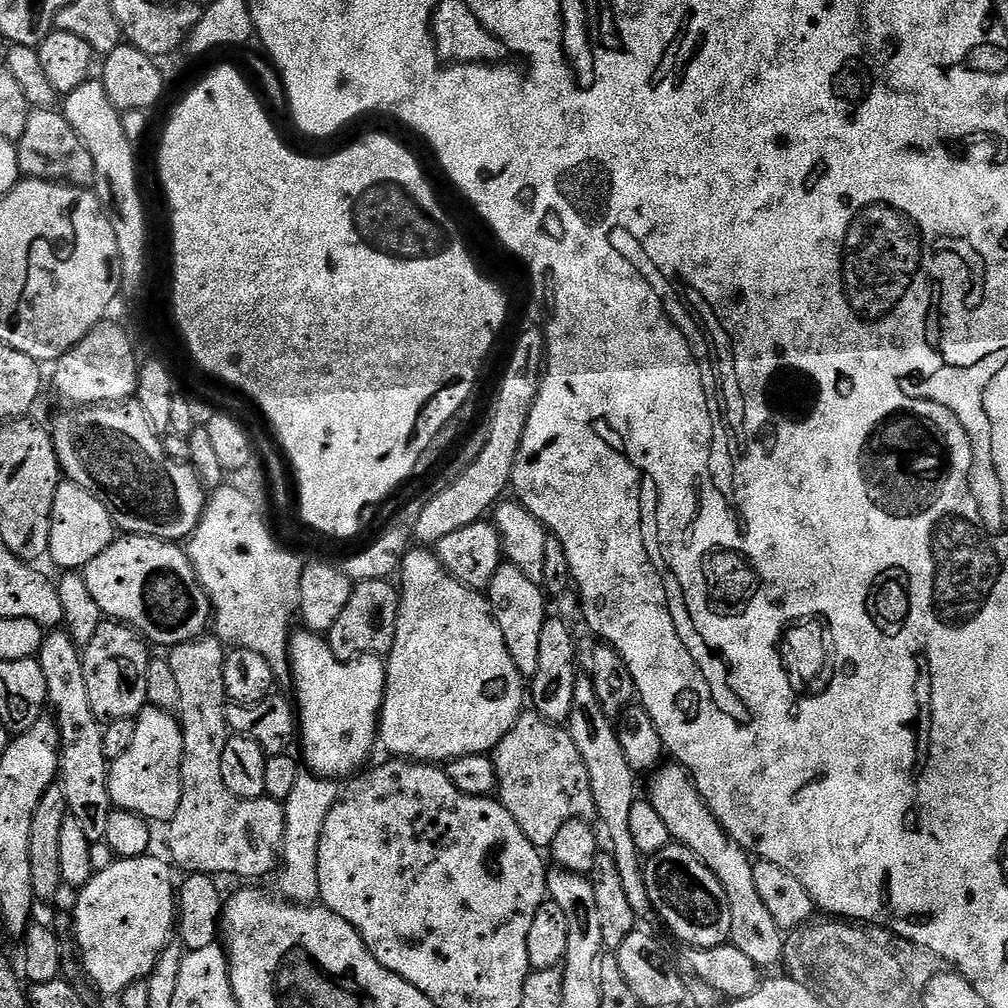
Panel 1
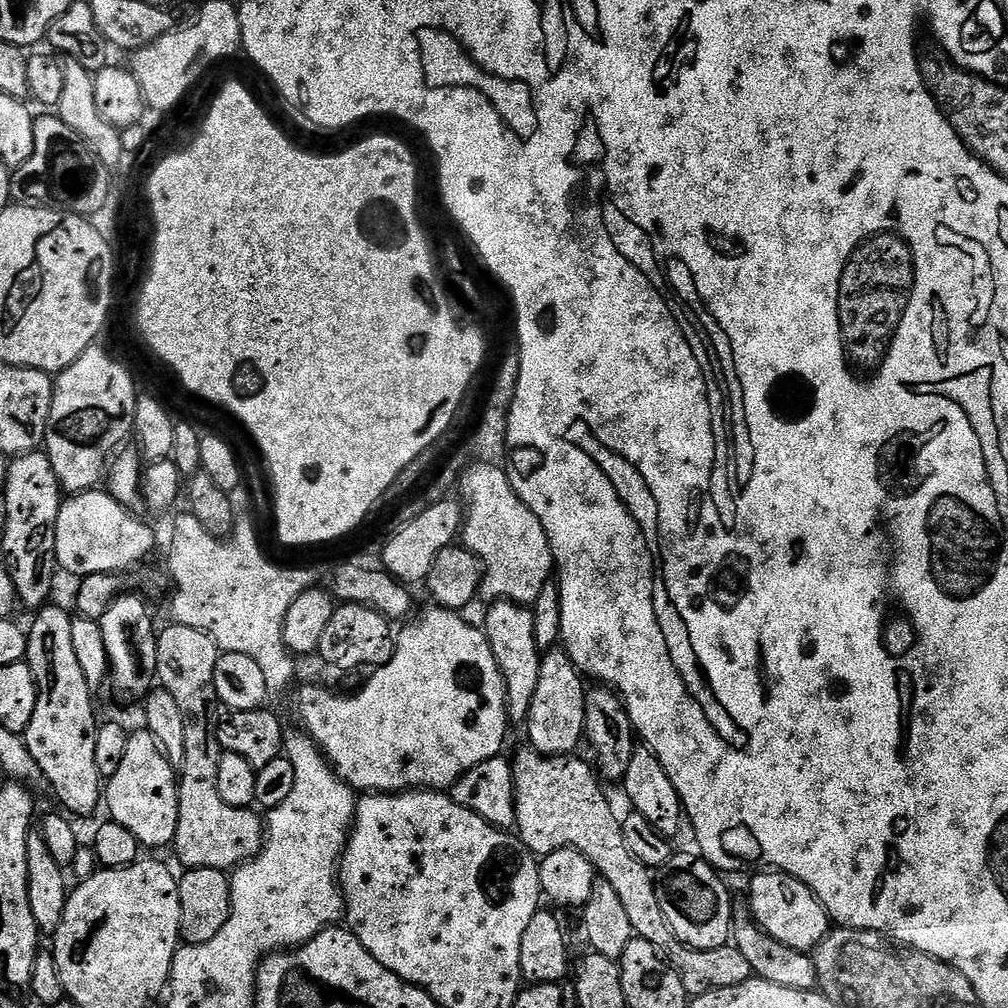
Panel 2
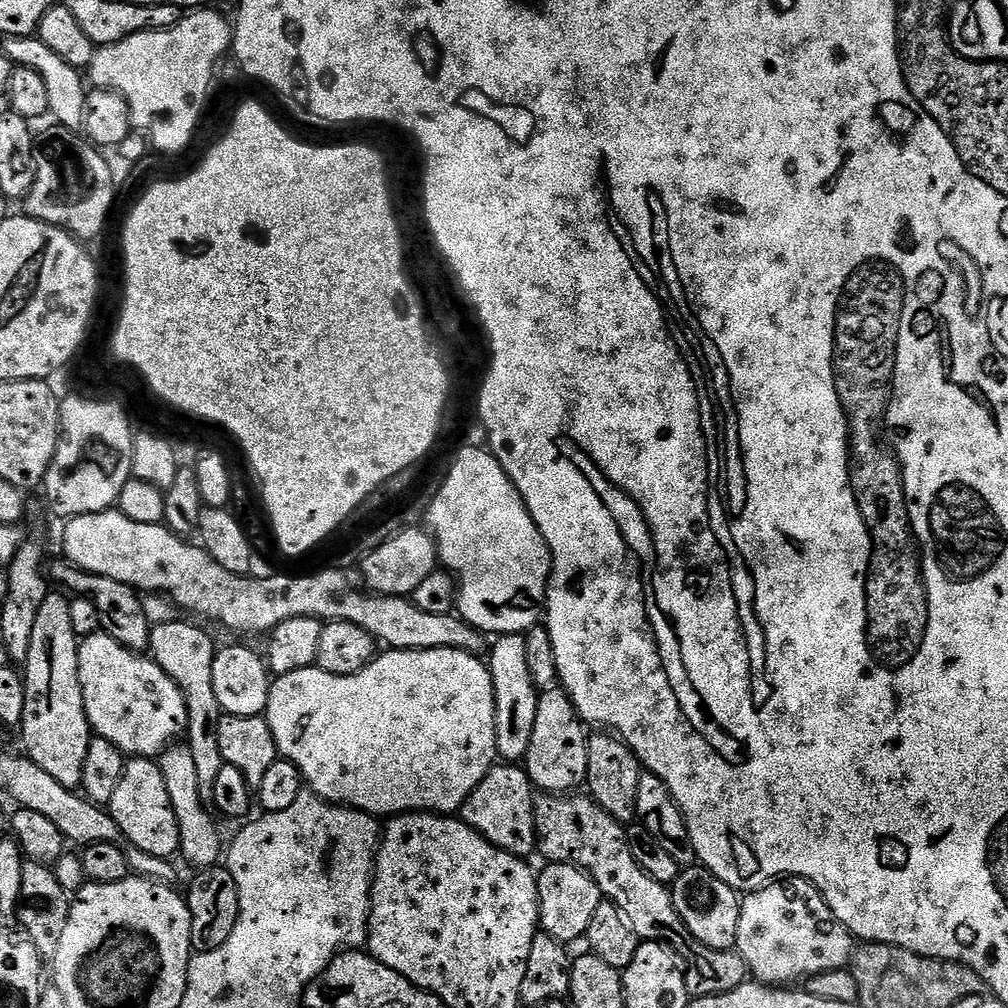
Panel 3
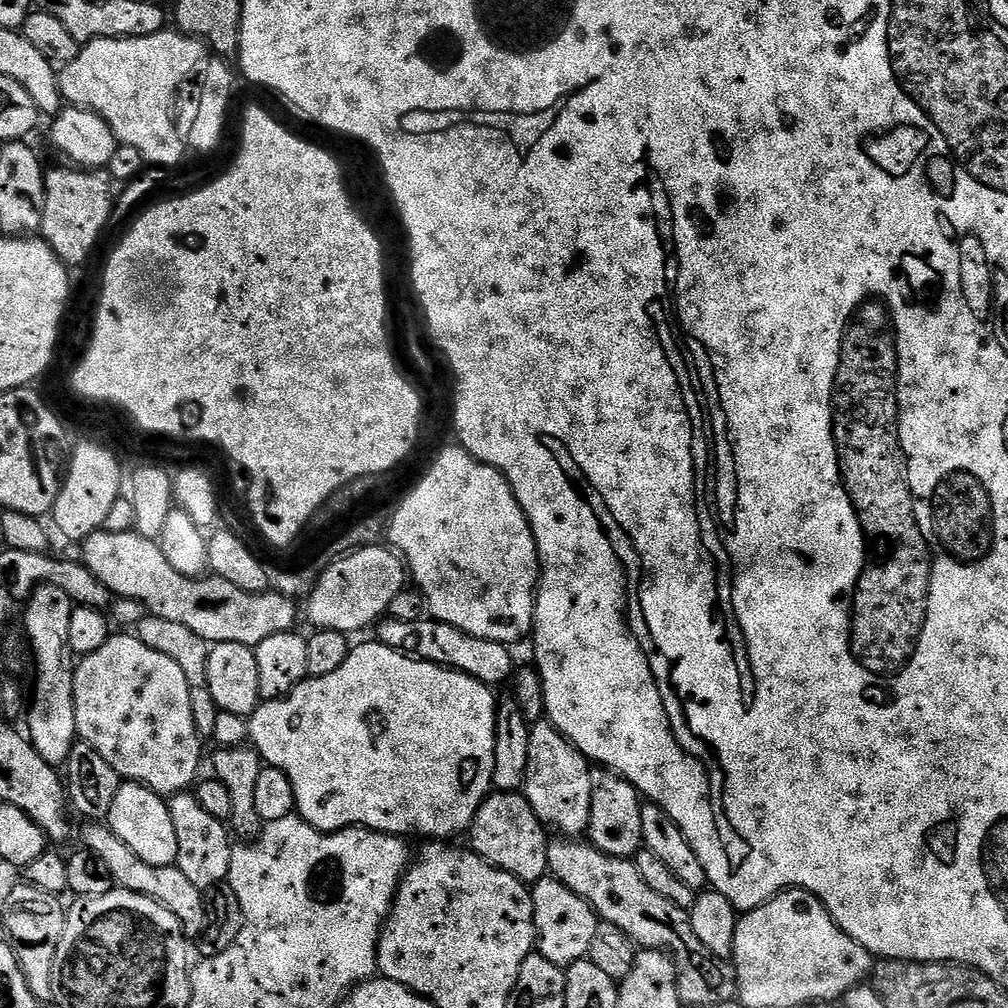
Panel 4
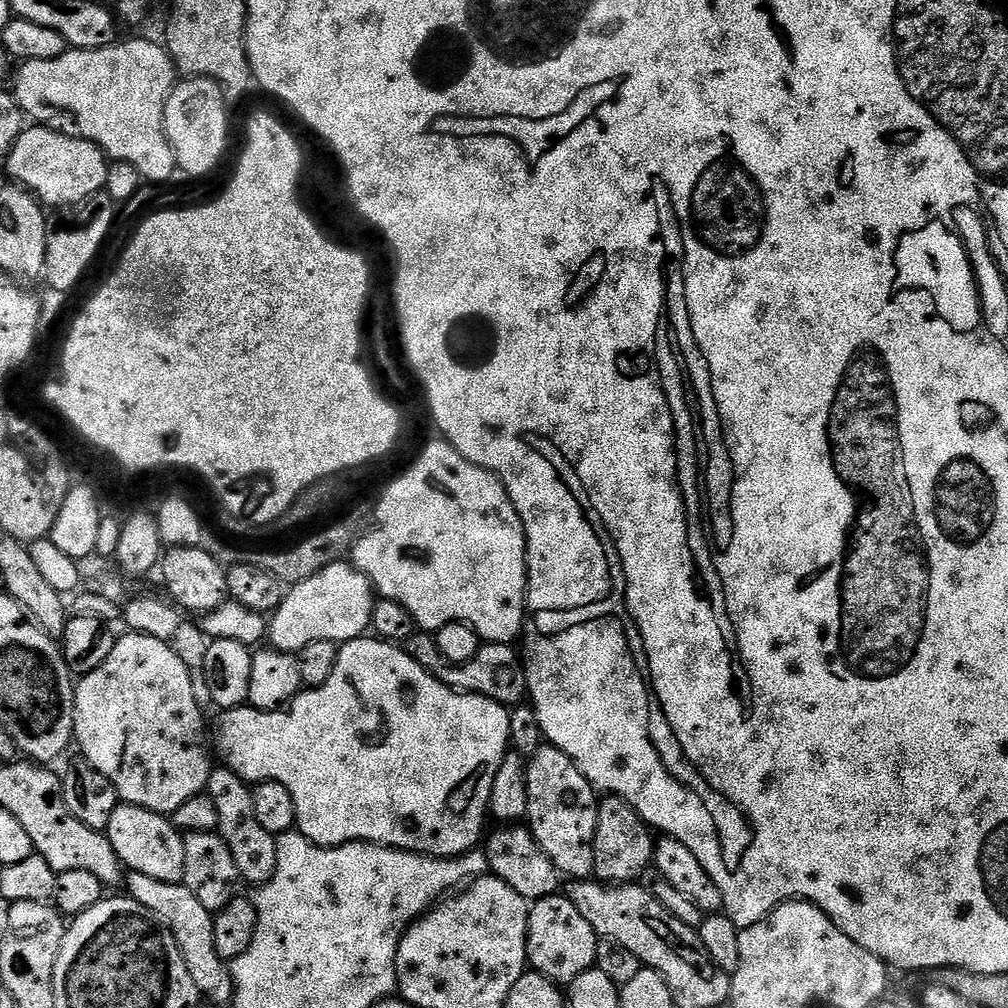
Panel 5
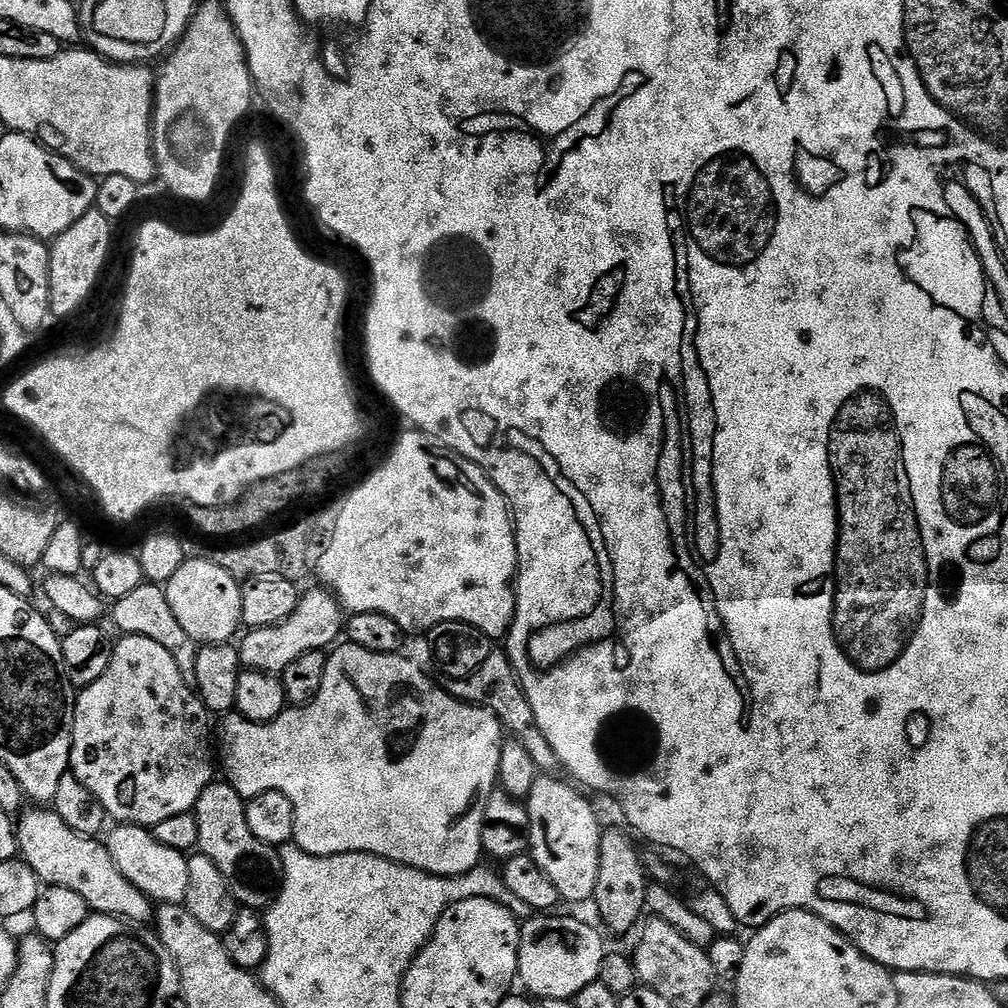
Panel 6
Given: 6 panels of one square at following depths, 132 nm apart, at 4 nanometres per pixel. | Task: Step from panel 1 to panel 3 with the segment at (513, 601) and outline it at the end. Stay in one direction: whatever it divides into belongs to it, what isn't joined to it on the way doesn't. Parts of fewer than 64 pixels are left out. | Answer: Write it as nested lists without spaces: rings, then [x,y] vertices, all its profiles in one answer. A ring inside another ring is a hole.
[[[523,635],[495,637],[491,641],[486,663],[494,686],[494,738],[497,757],[504,762],[523,761],[530,750],[530,738],[534,735],[534,718],[538,718],[540,701],[540,693],[537,692],[534,682],[530,682],[530,670],[526,663],[526,642]]]

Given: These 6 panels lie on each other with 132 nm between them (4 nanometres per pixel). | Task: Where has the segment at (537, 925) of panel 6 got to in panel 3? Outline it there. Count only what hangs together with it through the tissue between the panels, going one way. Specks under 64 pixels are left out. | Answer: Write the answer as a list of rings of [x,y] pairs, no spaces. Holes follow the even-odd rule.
[[[551,862],[539,869],[536,878],[538,902],[540,903],[540,928],[543,935],[552,936],[561,944],[571,945],[571,940],[587,937],[590,918],[594,918],[594,910],[598,910],[600,887],[587,872],[572,864],[553,864]]]

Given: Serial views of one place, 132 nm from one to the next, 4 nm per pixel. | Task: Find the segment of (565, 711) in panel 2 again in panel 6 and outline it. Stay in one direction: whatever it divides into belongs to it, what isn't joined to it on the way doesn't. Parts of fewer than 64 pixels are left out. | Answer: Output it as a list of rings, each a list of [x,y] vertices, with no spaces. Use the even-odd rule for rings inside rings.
[[[556,774],[537,775],[534,787],[530,789],[527,798],[528,817],[528,846],[534,862],[542,866],[546,878],[558,886],[561,901],[569,900],[572,904],[580,904],[583,900],[591,901],[598,886],[598,866],[600,865],[600,837],[602,827],[592,804],[583,796],[585,793],[579,787],[571,788],[564,780],[559,780]]]

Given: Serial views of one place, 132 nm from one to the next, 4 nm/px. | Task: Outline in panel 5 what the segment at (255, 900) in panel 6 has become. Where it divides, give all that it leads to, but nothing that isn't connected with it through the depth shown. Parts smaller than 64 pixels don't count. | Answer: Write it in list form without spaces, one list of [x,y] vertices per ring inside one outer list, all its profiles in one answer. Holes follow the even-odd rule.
[[[213,767],[206,795],[218,809],[218,831],[226,846],[230,846],[230,854],[234,854],[234,866],[238,866],[240,879],[246,885],[259,886],[274,878],[274,870],[278,866],[278,846],[276,837],[258,823],[258,814],[254,814],[254,798],[248,781],[238,778],[229,768]]]

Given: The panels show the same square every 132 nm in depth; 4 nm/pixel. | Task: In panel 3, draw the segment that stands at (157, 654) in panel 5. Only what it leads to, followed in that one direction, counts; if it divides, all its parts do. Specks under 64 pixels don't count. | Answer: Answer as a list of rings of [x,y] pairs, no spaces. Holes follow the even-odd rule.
[[[98,631],[89,636],[83,637],[79,641],[80,649],[78,650],[78,678],[82,682],[82,702],[86,706],[86,718],[90,722],[93,733],[95,735],[106,738],[106,742],[114,742],[114,746],[118,746],[118,750],[124,753],[128,758],[156,758],[160,753],[173,743],[177,738],[185,735],[188,727],[188,715],[186,714],[186,700],[182,694],[182,690],[174,682],[174,678],[170,678],[170,674],[166,674],[166,670],[162,670],[162,666],[158,666],[151,655],[131,652],[126,646],[122,646],[114,638],[110,638],[110,634],[104,631]]]

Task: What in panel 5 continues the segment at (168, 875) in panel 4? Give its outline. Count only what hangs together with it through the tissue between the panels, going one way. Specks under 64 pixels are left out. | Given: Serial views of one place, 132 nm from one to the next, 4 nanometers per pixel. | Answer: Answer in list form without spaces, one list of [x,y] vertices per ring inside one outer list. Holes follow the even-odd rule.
[[[128,872],[126,884],[127,880],[127,895],[131,896],[133,900],[137,900],[142,906],[146,906],[146,910],[150,910],[150,914],[154,914],[160,919],[168,928],[168,932],[174,934],[174,942],[178,942],[178,950],[186,962],[186,970],[190,970],[190,978],[194,978],[194,986],[198,986],[201,997],[207,1003],[209,1000],[212,1004],[231,1005],[234,991],[232,973],[229,965],[220,957],[214,946],[214,914],[210,910],[206,910],[206,906],[202,906],[202,902],[198,902],[198,898],[194,898],[194,894],[182,882],[179,884],[158,882],[158,878],[150,878],[147,874],[138,874],[137,872]]]

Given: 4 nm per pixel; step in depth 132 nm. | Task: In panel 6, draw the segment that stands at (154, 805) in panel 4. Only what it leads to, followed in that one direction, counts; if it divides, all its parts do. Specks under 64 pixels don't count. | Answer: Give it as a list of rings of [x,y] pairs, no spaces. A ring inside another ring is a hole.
[[[117,823],[115,827],[112,833],[107,833],[106,847],[125,878],[157,905],[184,904],[190,886],[188,856],[178,850],[170,850],[170,846],[162,846],[155,831],[137,824]]]

